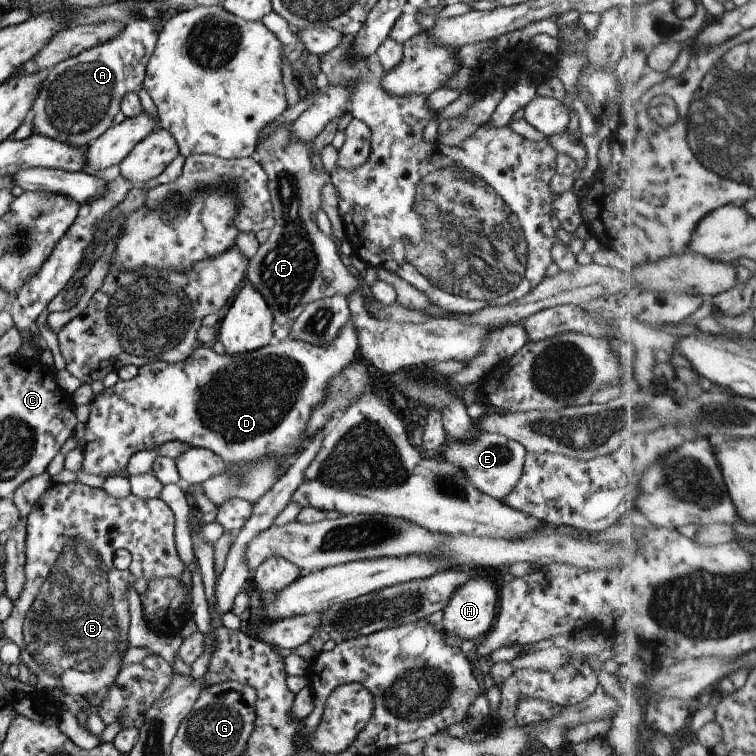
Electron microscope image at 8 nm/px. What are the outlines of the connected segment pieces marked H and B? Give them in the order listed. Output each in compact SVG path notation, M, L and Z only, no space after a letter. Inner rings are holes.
M479 571L469 572L469 580L451 597L449 604L443 609L444 619L440 626L446 635L456 635L463 639L476 641L490 632L494 620L495 600L498 594L487 578Z
M78 481L69 484L52 483L42 497L32 506L31 512L27 515L27 530L25 539L25 582L22 593L19 598L13 602L12 614L6 621L2 621L2 634L4 634L3 643L12 642L20 648L20 661L23 662L30 673L35 673L37 678L41 679L42 688L50 692L51 688L58 688L63 694L58 700L60 710L69 711L77 716L82 711L88 711L91 708L91 699L104 694L112 687L118 674L121 672L121 659L124 655L124 648L130 648L129 644L129 601L127 593L133 586L134 581L144 578L147 582L153 579L162 579L173 577L180 579L182 574L188 569L178 555L176 549L175 529L176 518L174 512L158 497L154 499L137 498L130 494L126 498L115 498L114 494L101 490L101 488L90 488ZM127 549L132 555L132 563L126 570L118 570L114 567L114 556L116 550Z

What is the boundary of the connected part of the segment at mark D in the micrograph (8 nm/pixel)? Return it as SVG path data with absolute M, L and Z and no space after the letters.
M352 316L342 326L342 329L338 332L336 338L334 338L329 344L326 345L312 345L308 342L303 342L297 339L286 338L282 341L273 341L265 348L260 348L250 353L238 354L229 356L224 354L220 356L213 351L213 348L205 348L200 345L196 348L196 351L185 361L177 364L171 364L166 362L158 363L146 363L146 365L140 368L140 372L135 378L128 381L122 381L121 379L114 384L111 388L105 388L100 392L100 395L96 395L89 405L89 418L86 424L86 445L82 448L84 451L84 462L82 462L82 472L86 474L92 474L100 477L112 477L116 475L124 475L127 471L127 465L130 458L138 452L150 451L153 449L160 449L160 446L166 444L169 441L179 441L188 444L190 447L201 447L211 452L214 452L217 456L220 456L226 463L230 462L236 465L242 465L243 463L250 463L255 461L262 461L273 457L276 461L296 461L299 453L303 449L305 441L309 434L307 429L309 421L311 420L312 412L314 408L318 407L327 396L327 385L339 374L342 373L348 364L352 363L358 356L359 350L359 337L356 331Z

